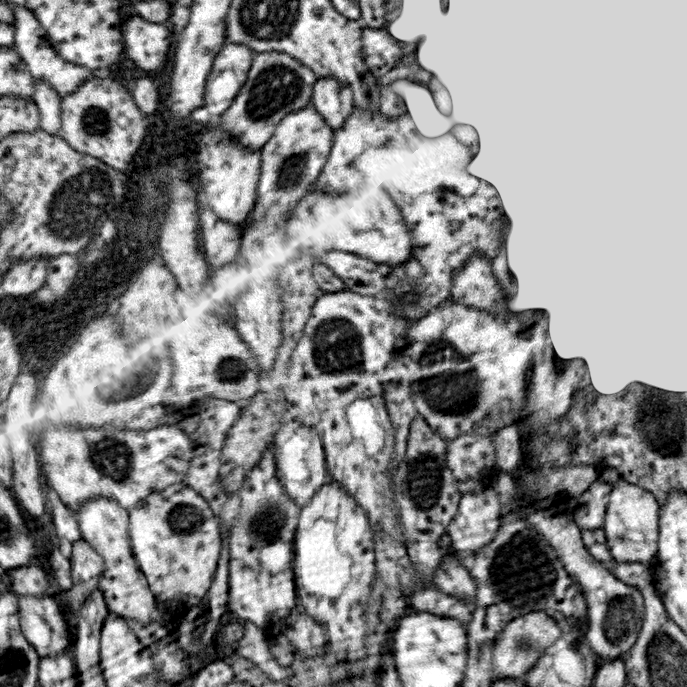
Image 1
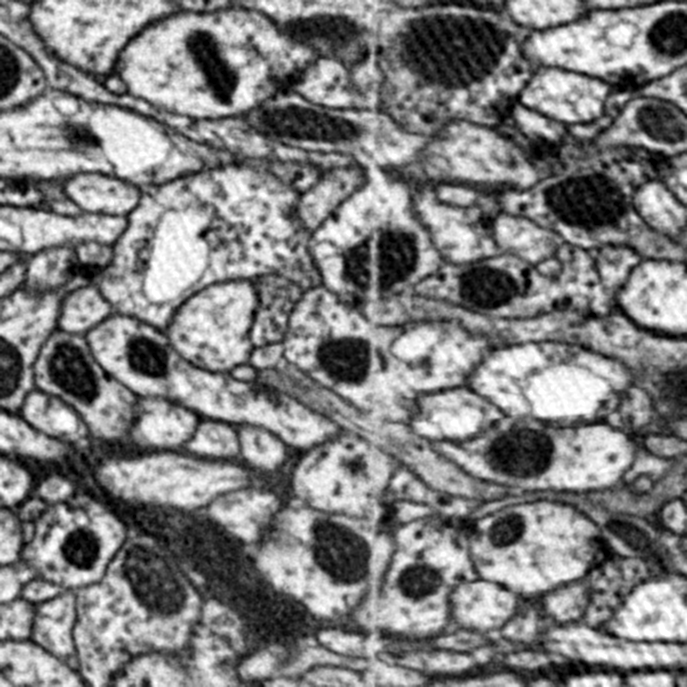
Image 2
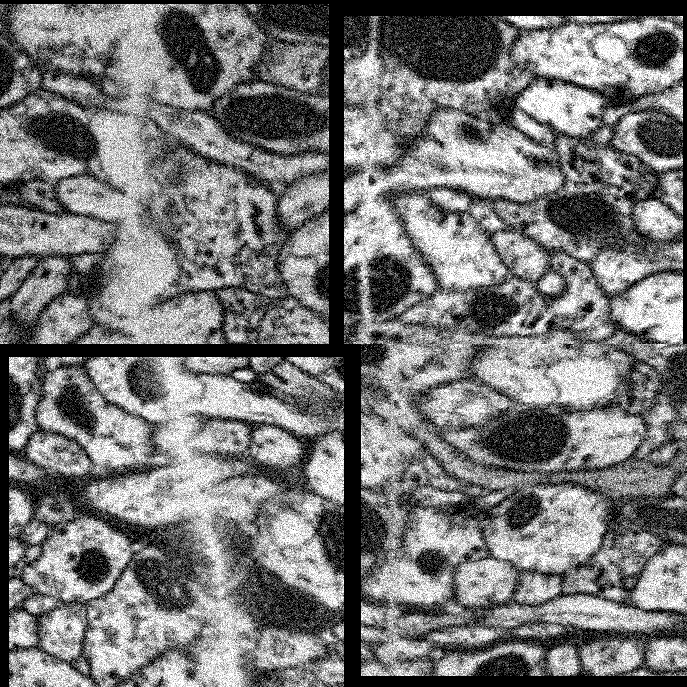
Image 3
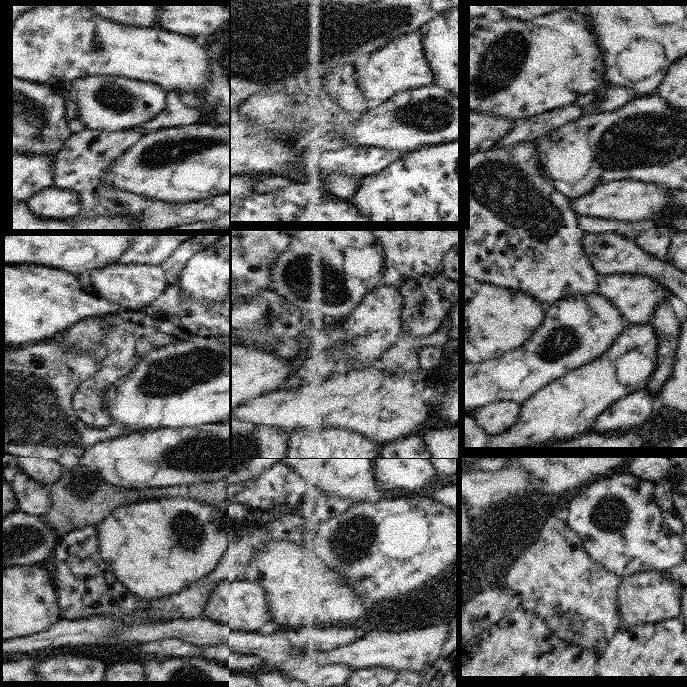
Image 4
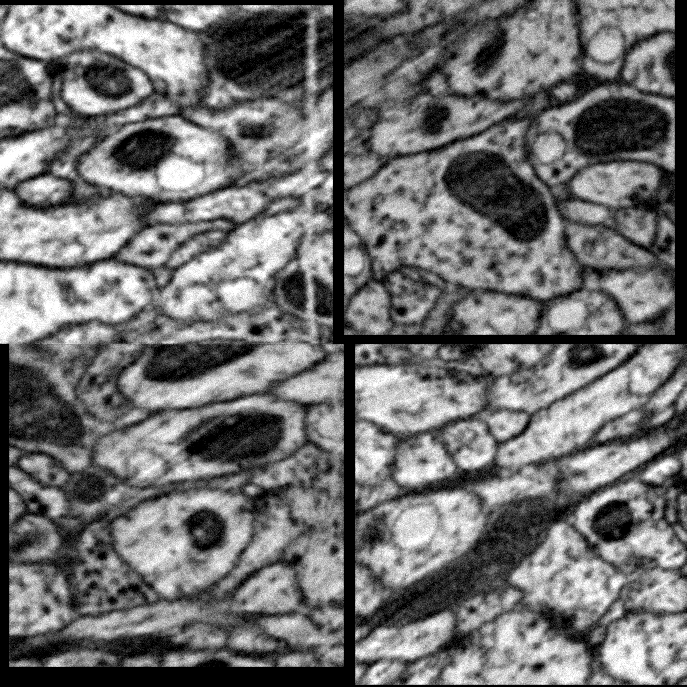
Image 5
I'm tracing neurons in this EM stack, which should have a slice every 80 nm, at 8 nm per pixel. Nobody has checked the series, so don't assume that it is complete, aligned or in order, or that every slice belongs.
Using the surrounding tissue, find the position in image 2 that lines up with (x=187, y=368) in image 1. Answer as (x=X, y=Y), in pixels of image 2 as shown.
(x=345, y=506)

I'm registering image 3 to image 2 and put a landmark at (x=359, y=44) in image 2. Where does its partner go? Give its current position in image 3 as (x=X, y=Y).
(x=358, y=33)

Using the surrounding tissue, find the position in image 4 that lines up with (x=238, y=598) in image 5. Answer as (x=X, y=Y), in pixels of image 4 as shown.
(x=214, y=606)

